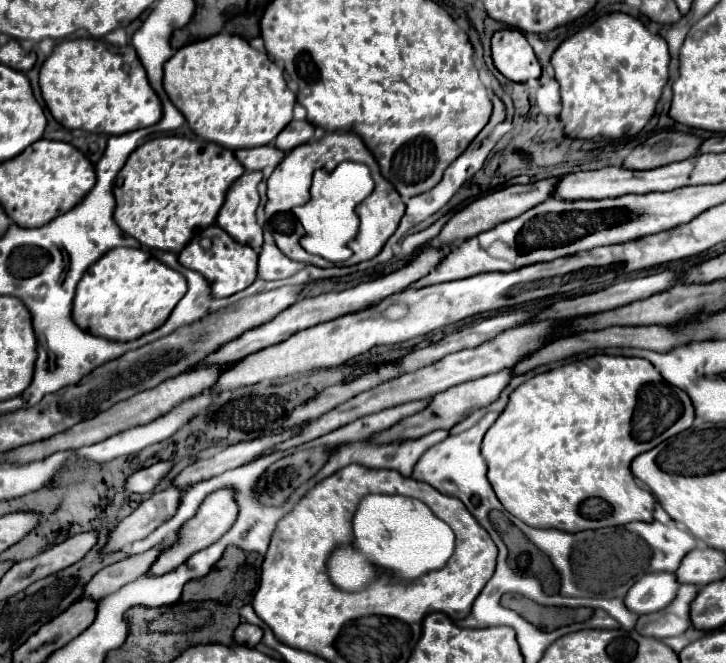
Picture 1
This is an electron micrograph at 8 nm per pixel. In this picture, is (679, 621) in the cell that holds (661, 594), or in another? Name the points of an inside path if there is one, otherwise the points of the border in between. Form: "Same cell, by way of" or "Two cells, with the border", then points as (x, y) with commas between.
Two cells, with the border (638, 617), (653, 615), (662, 609), (668, 608), (669, 604), (675, 599), (680, 584)

